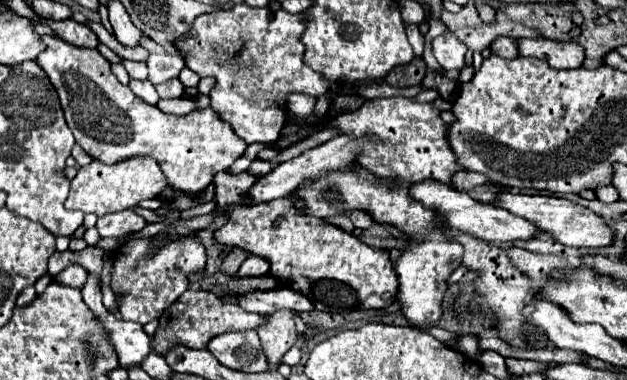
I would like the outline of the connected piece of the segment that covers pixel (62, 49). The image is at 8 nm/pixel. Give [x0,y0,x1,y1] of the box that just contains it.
[37,35,247,195]

